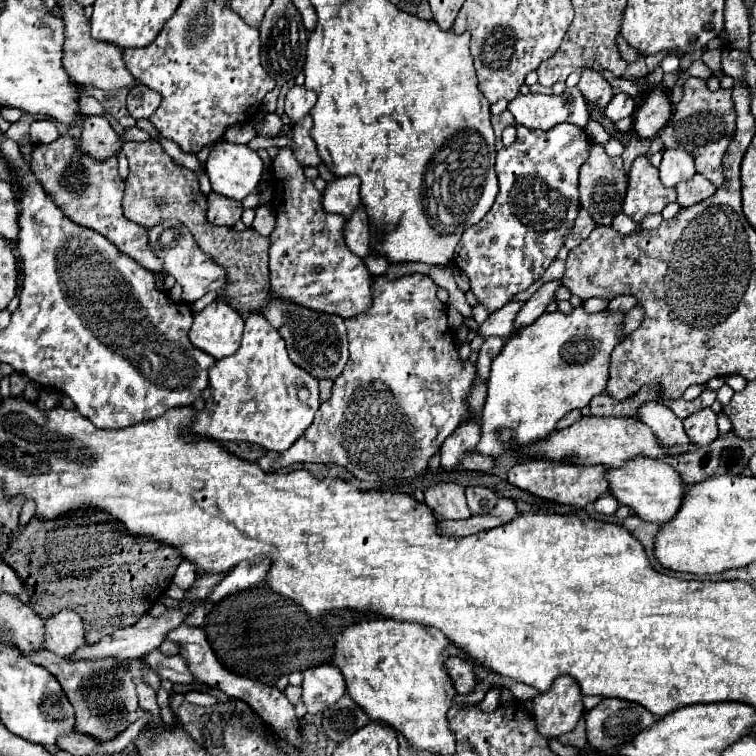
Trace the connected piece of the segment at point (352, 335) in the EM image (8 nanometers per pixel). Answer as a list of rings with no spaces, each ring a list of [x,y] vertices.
[[[409,274],[395,280],[377,276],[371,290],[371,308],[345,320],[349,360],[333,384],[331,398],[317,410],[313,426],[275,460],[273,470],[295,462],[323,462],[345,466],[359,480],[413,480],[425,472],[429,458],[463,422],[467,414],[465,390],[473,382],[475,366],[459,360],[453,330],[447,324],[447,306],[435,296],[437,284],[433,278],[429,274]]]

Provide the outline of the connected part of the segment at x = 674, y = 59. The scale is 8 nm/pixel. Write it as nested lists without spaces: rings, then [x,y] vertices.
[[[677,54],[665,56],[663,62],[661,62],[661,70],[663,70],[665,74],[675,74],[675,72],[679,70],[679,56],[677,56]]]

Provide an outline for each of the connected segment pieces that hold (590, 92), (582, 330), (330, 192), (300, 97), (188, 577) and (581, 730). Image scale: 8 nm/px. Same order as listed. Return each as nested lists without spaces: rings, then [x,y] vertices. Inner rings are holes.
[[[583,70],[583,76],[577,84],[577,88],[581,90],[581,94],[593,102],[593,104],[599,104],[601,108],[605,108],[609,104],[609,100],[613,98],[613,88],[611,84],[597,72],[593,70]]]
[[[577,306],[569,316],[563,312],[541,314],[533,324],[523,326],[521,330],[513,332],[501,352],[491,362],[491,376],[487,380],[489,394],[485,400],[483,416],[481,416],[481,440],[477,444],[477,452],[483,456],[505,456],[517,448],[529,446],[547,438],[557,422],[575,408],[583,408],[591,402],[593,396],[601,394],[609,380],[609,356],[619,336],[619,324],[623,314],[587,314],[583,306]],[[511,430],[513,436],[509,440],[501,440],[501,432]]]
[[[345,176],[345,178],[337,178],[331,184],[327,184],[321,204],[323,204],[325,212],[351,218],[351,214],[361,204],[359,178],[357,176]]]
[[[293,86],[285,96],[285,114],[291,118],[293,124],[303,120],[313,106],[315,106],[315,92],[303,86]]]
[[[183,560],[183,562],[177,566],[177,570],[175,570],[173,582],[175,582],[181,590],[187,590],[187,586],[193,584],[193,578],[195,578],[195,576],[197,576],[195,568],[193,568],[187,560]]]
[[[581,716],[581,720],[579,720],[579,722],[577,722],[577,726],[575,726],[575,730],[571,730],[571,732],[567,732],[567,734],[559,736],[559,740],[561,740],[563,744],[575,746],[575,748],[583,748],[583,746],[585,746],[585,742],[587,742],[587,732],[585,732],[585,718]]]

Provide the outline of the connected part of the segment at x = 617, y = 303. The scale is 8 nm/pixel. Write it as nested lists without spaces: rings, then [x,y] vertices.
[[[617,296],[609,302],[606,310],[607,312],[616,312],[620,308],[621,312],[628,312],[630,309],[636,306],[636,304],[637,300],[634,296]]]

